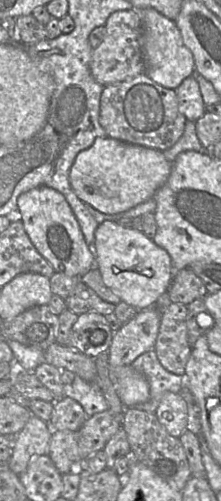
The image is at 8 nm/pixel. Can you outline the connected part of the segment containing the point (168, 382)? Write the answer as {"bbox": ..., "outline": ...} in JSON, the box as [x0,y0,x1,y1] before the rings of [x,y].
{"bbox":[131,350,182,413],"outline":[[[155,350],[139,355],[131,366],[146,377],[150,387],[149,400],[133,406],[134,408],[155,413],[165,392],[179,393],[182,376],[166,370],[158,360]]]}

